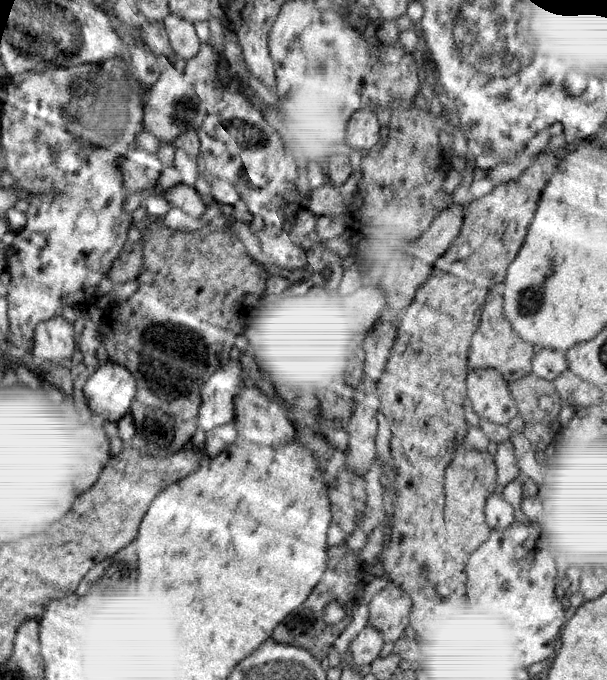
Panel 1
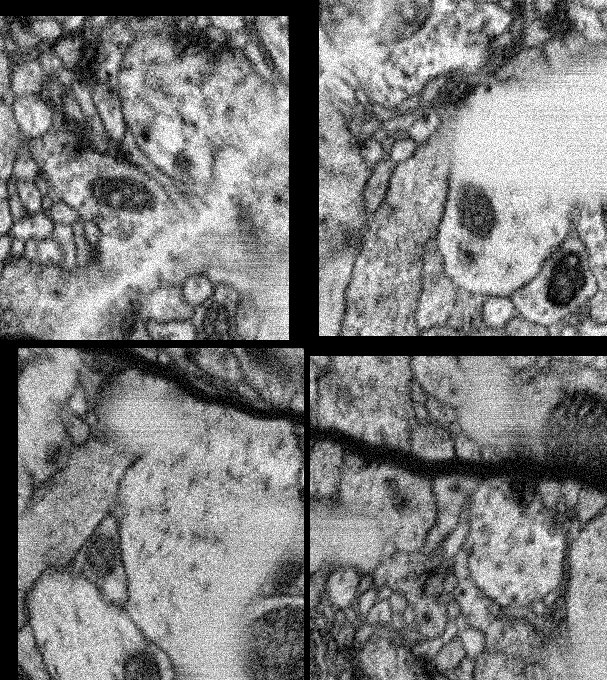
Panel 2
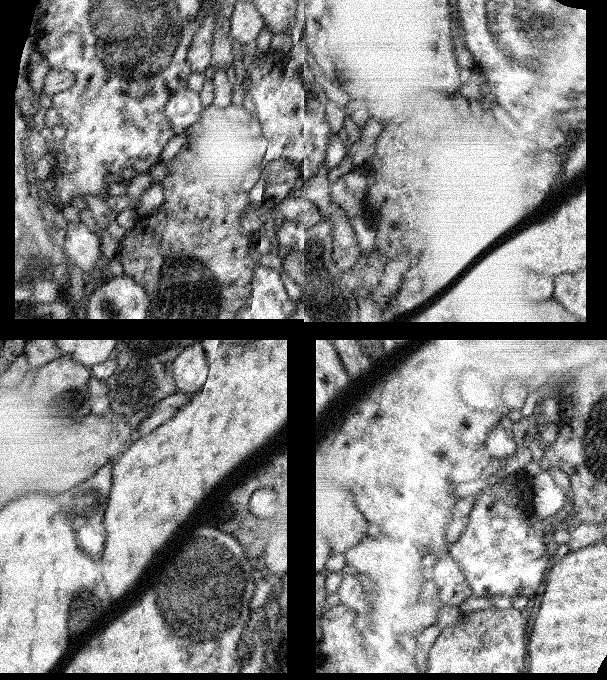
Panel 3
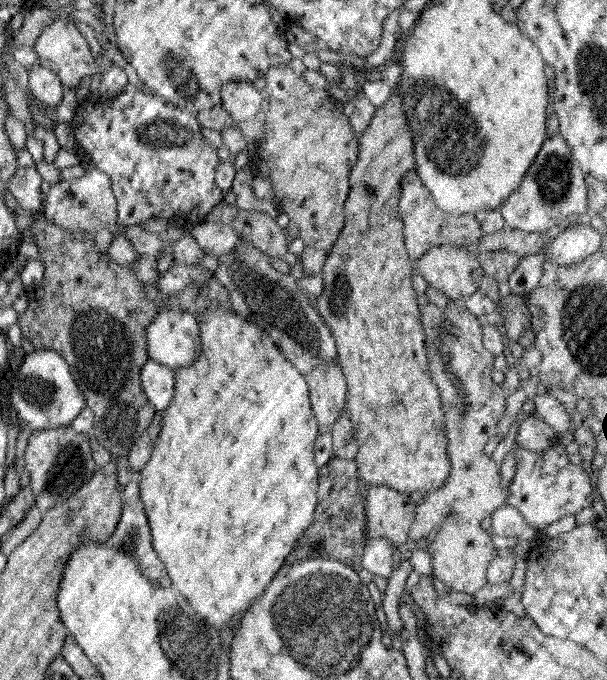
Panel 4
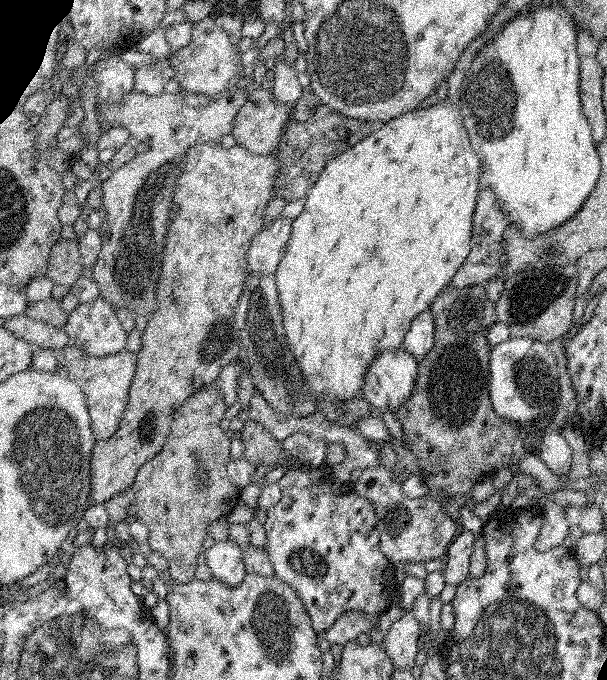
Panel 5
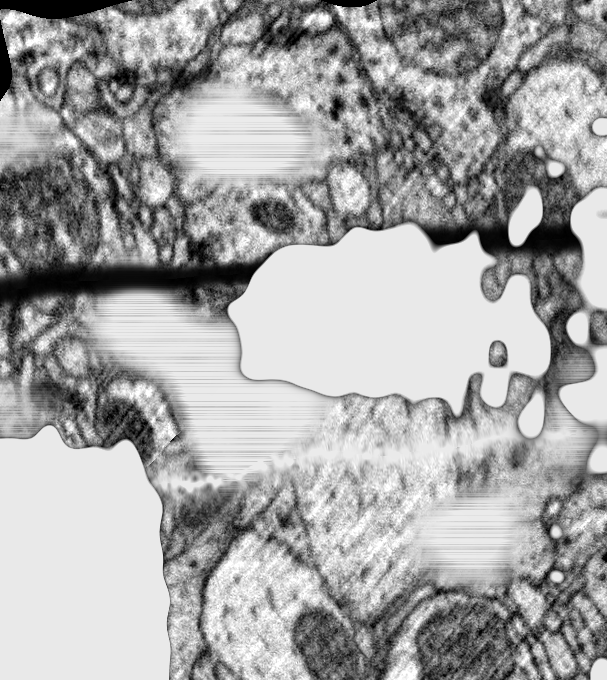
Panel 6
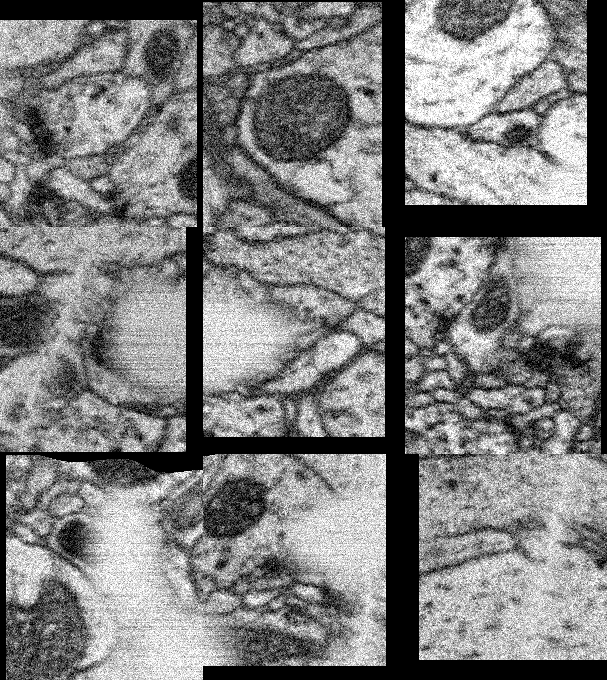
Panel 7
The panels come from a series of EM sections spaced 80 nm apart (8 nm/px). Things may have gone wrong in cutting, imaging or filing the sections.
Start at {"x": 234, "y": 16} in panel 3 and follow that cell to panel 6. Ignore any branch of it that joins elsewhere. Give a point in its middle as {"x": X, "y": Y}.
{"x": 157, "y": 182}

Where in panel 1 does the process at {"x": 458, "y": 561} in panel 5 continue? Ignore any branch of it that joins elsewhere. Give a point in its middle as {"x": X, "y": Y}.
{"x": 140, "y": 169}

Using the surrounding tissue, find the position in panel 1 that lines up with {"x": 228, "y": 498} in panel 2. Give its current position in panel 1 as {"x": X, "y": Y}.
{"x": 255, "y": 538}

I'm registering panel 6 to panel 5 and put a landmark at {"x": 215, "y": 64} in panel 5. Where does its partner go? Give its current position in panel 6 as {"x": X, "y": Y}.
{"x": 599, "y": 581}

